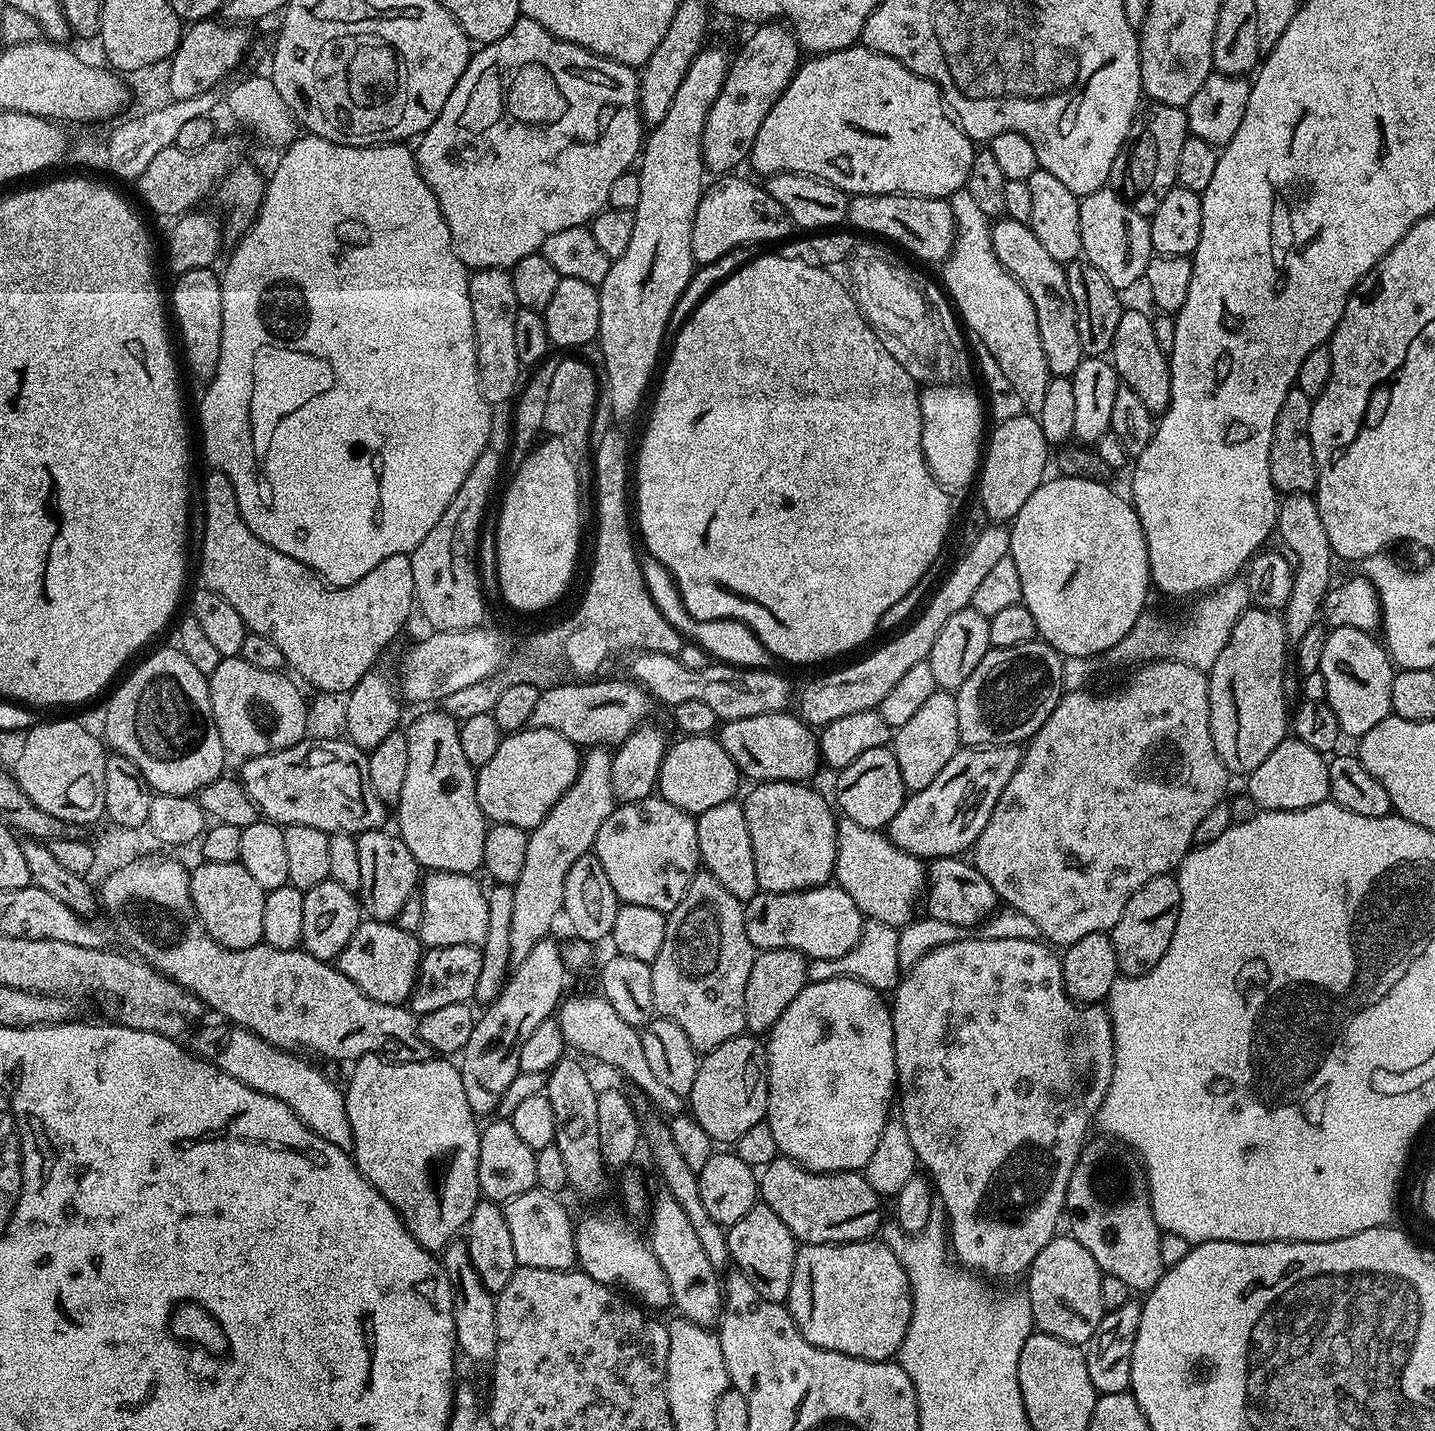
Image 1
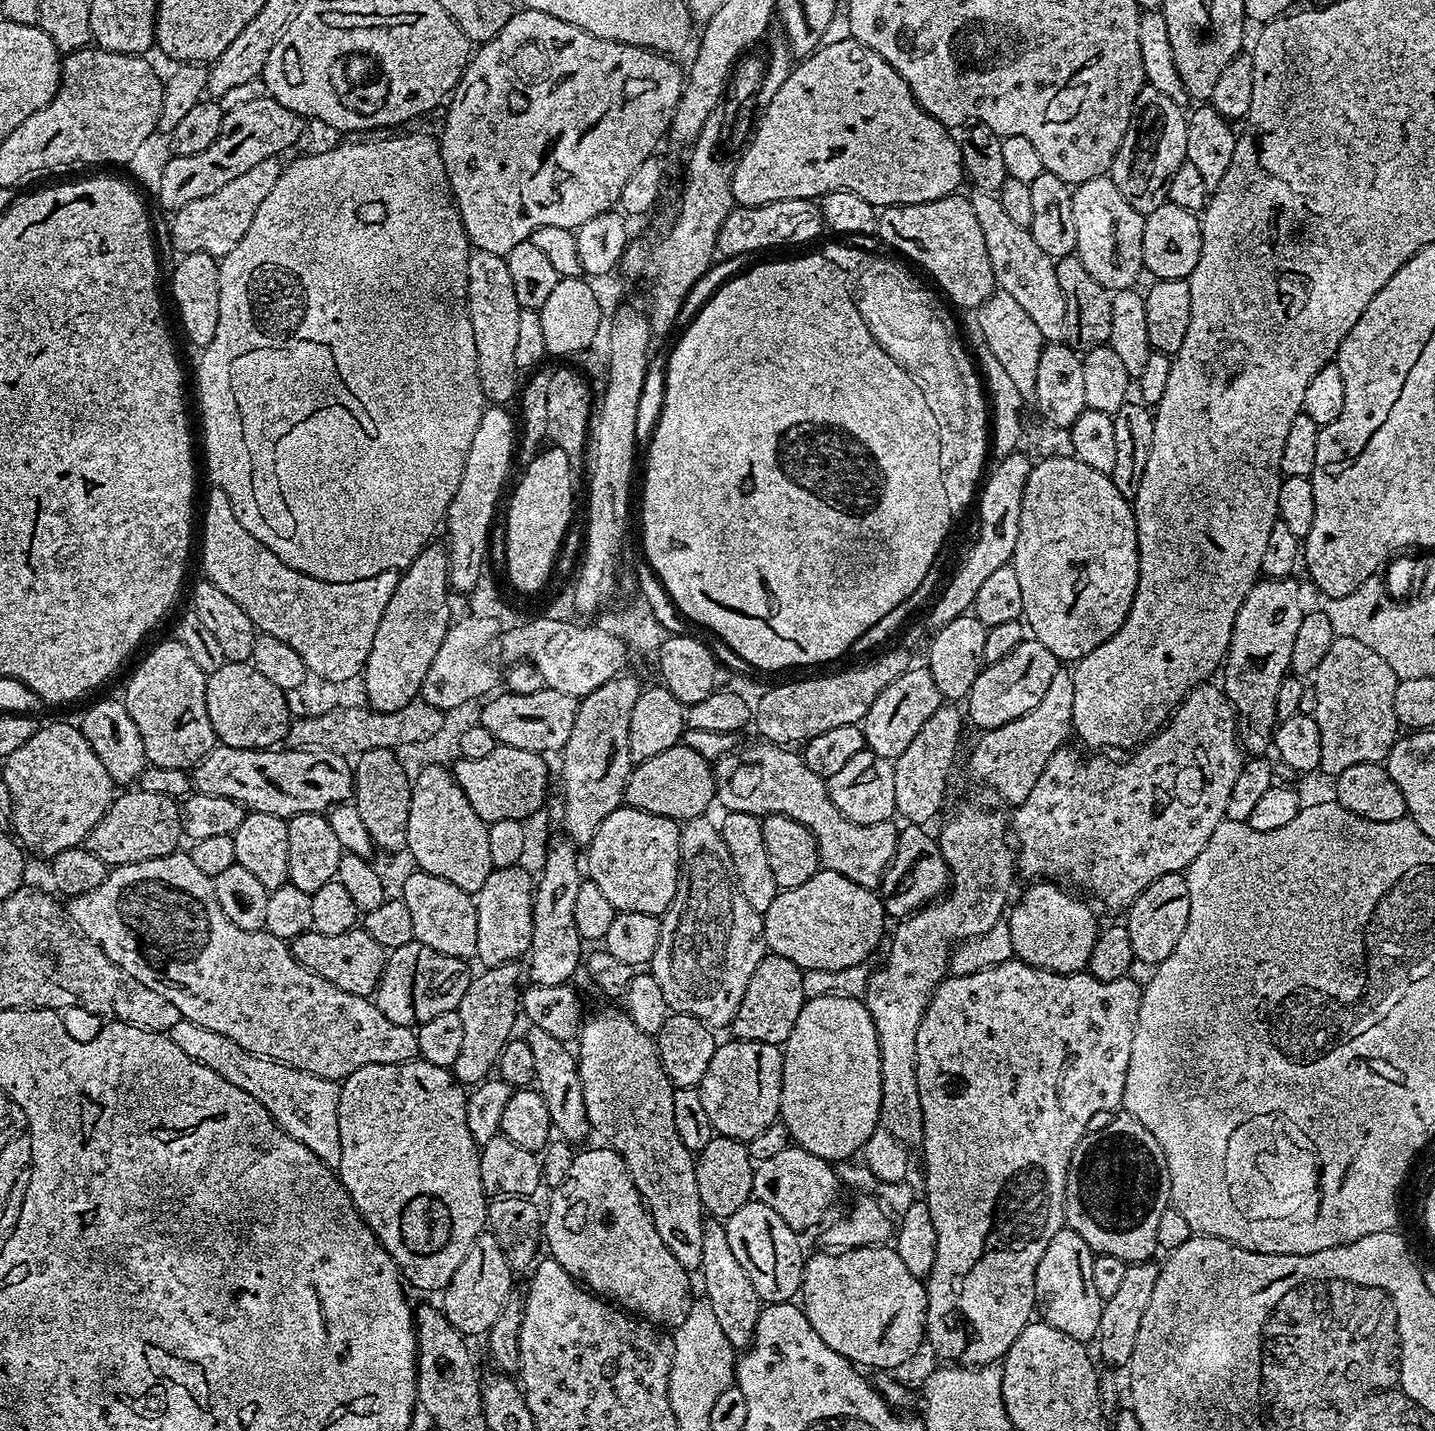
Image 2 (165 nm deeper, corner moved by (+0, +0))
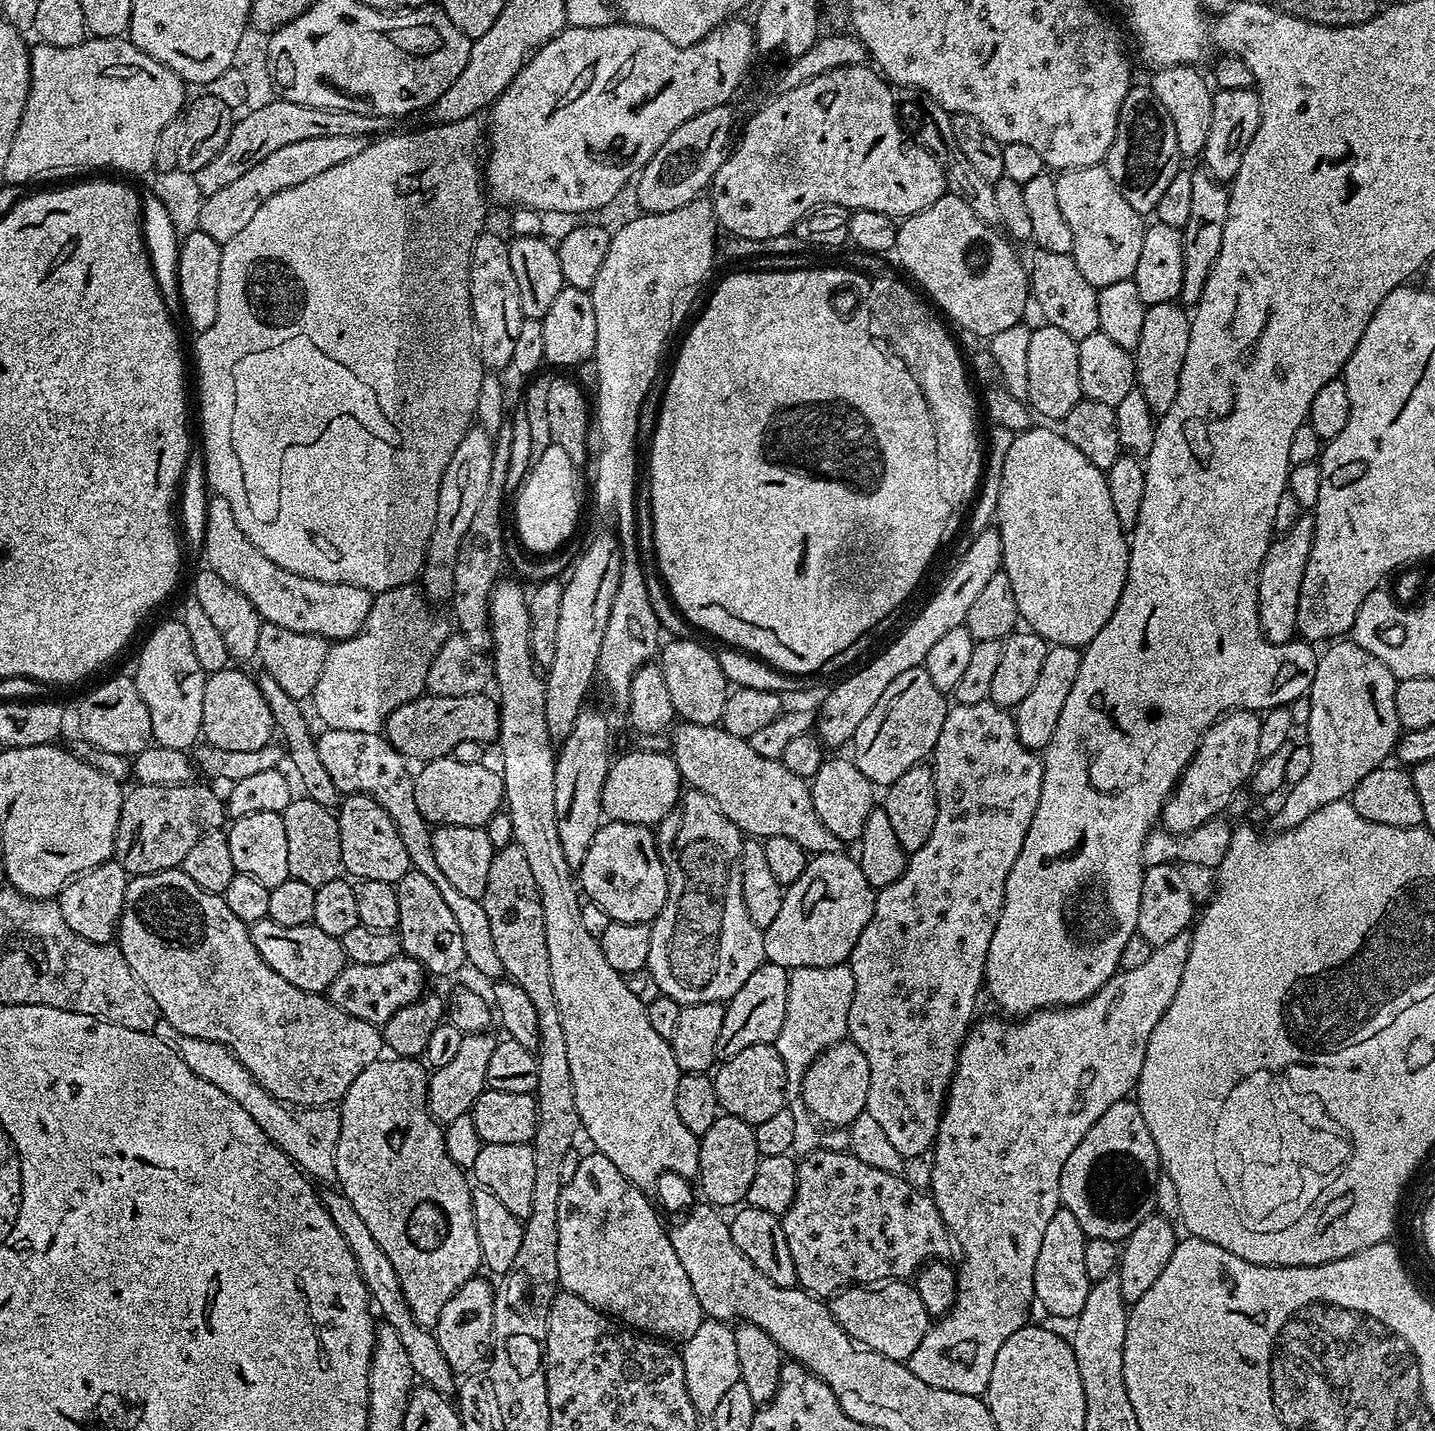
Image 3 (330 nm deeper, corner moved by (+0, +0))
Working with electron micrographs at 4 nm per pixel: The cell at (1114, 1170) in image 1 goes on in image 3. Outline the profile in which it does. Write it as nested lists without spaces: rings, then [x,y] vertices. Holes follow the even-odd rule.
[[[1129,1098],[1114,1102],[1090,1130],[1086,1130],[1086,1138],[1074,1146],[1074,1154],[1066,1158],[1066,1166],[1062,1166],[1060,1179],[1060,1202],[1063,1208],[1070,1210],[1074,1218],[1078,1218],[1078,1226],[1082,1226],[1085,1237],[1106,1238],[1123,1242],[1127,1240],[1138,1226],[1142,1226],[1145,1218],[1156,1212],[1156,1180],[1162,1175],[1160,1155],[1154,1138],[1150,1138],[1150,1126],[1146,1126],[1146,1118],[1142,1118],[1142,1110],[1135,1099]]]

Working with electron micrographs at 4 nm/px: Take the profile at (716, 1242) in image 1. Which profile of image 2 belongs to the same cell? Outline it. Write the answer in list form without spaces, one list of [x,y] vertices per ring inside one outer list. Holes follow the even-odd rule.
[[[708,1218],[704,1221],[702,1262],[698,1275],[704,1279],[703,1295],[710,1302],[710,1310],[714,1310],[718,1323],[722,1325],[722,1330],[726,1333],[726,1338],[733,1349],[747,1349],[758,1326],[762,1301],[758,1298],[758,1290],[754,1290],[754,1282],[750,1282],[746,1270],[742,1270],[738,1257],[730,1251],[730,1242],[726,1238],[724,1224],[719,1219]]]

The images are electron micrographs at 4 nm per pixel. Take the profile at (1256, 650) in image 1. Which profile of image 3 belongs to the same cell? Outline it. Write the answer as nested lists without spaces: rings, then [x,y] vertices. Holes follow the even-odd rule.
[[[1301,514],[1288,532],[1279,533],[1268,545],[1262,557],[1260,581],[1254,595],[1260,607],[1260,625],[1265,638],[1272,644],[1287,644],[1297,635],[1298,598],[1302,590],[1302,574],[1306,574],[1306,562],[1312,549],[1312,531],[1316,528],[1316,518],[1312,514]]]

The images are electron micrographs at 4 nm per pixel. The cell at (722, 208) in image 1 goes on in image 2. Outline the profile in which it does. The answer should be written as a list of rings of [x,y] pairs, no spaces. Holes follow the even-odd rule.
[[[811,200],[770,202],[757,208],[733,207],[732,213],[718,230],[717,253],[721,257],[746,256],[764,252],[767,248],[780,248],[783,244],[808,244],[825,231],[820,209]]]

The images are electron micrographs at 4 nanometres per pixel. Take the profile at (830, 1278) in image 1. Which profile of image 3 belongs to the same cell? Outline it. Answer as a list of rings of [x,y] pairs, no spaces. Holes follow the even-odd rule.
[[[884,1282],[879,1286],[853,1286],[831,1297],[832,1316],[850,1338],[862,1342],[886,1358],[907,1362],[927,1334],[930,1317],[922,1298],[908,1282]]]

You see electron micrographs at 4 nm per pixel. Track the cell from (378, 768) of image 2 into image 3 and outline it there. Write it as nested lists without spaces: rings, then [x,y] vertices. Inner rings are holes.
[[[361,792],[345,795],[339,801],[335,818],[338,822],[340,862],[343,871],[349,872],[349,877],[356,876],[357,881],[373,880],[396,885],[412,868],[406,846],[402,846],[402,837],[398,834],[398,826],[394,826],[390,814],[374,798],[363,796]]]

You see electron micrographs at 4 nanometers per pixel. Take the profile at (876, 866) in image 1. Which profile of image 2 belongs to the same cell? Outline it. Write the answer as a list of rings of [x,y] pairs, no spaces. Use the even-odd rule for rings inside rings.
[[[767,742],[759,743],[752,744],[749,748],[741,747],[715,761],[716,800],[724,807],[723,811],[725,813],[741,812],[761,818],[781,814],[794,818],[799,824],[806,826],[806,830],[810,830],[814,834],[820,855],[820,868],[823,871],[842,874],[846,878],[850,878],[850,882],[863,888],[879,889],[880,880],[884,877],[884,870],[896,849],[897,825],[892,820],[873,824],[855,824],[853,820],[847,820],[842,814],[842,810],[838,810],[838,806],[834,806],[826,781],[818,774],[814,774],[814,770],[810,770],[810,766],[804,764],[803,755],[799,751]]]

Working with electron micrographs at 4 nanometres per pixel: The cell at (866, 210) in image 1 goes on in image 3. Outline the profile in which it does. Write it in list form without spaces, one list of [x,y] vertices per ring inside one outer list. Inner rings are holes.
[[[945,194],[942,198],[938,198],[938,202],[934,202],[926,210],[922,210],[913,216],[903,217],[899,221],[896,229],[896,246],[894,256],[900,259],[900,264],[928,291],[927,299],[937,304],[954,323],[960,328],[965,328],[972,336],[984,336],[991,338],[994,334],[1002,334],[1002,330],[1010,330],[1010,326],[1021,323],[1025,319],[1024,311],[1027,310],[1028,304],[1030,308],[1030,272],[1020,261],[1020,256],[1016,253],[1017,245],[1003,231],[997,230],[991,223],[985,222],[982,218],[978,218],[978,214],[974,214],[974,210],[970,210],[970,206],[966,206],[966,202],[962,202],[962,198],[951,194]]]

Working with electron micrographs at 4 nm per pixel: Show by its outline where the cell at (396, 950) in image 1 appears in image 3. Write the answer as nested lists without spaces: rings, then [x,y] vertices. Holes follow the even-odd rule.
[[[270,919],[259,920],[250,926],[252,941],[262,954],[266,966],[274,970],[274,974],[282,974],[290,986],[298,986],[298,990],[327,993],[328,988],[342,974],[346,967],[346,957],[337,937],[326,934],[326,930],[318,930],[316,924],[302,926],[278,926]]]

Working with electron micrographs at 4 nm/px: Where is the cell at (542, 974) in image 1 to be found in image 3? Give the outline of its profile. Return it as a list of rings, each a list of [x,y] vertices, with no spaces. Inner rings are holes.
[[[586,706],[574,722],[574,730],[559,745],[554,766],[554,810],[558,818],[558,842],[562,842],[562,855],[573,870],[586,862],[586,853],[594,834],[598,834],[605,819],[602,806],[602,786],[606,782],[608,766],[614,759],[612,732],[608,720],[592,706]]]

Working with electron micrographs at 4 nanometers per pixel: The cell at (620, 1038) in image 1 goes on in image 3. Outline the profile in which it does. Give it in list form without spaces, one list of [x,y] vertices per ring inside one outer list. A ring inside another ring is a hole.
[[[324,728],[321,733],[321,736],[319,733],[315,737],[318,758],[322,758],[322,766],[326,766],[337,793],[361,792],[363,796],[377,800],[390,814],[394,826],[398,826],[398,834],[402,837],[402,846],[406,846],[412,868],[426,874],[426,878],[430,878],[430,882],[438,886],[438,894],[442,894],[446,906],[450,906],[458,921],[458,930],[462,933],[462,950],[466,950],[467,967],[472,967],[478,975],[485,976],[488,982],[505,979],[502,961],[494,951],[494,937],[490,934],[490,922],[486,918],[483,903],[474,898],[466,898],[462,890],[457,890],[446,879],[446,874],[442,874],[438,861],[434,858],[433,829],[422,818],[418,802],[414,802],[414,772],[413,769],[408,769],[409,761],[388,741],[387,735],[380,732]]]

